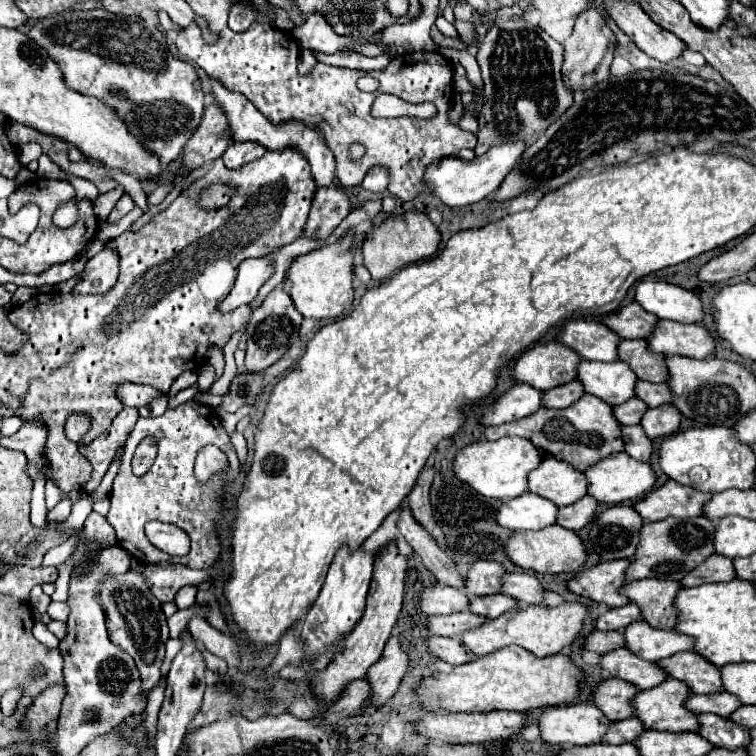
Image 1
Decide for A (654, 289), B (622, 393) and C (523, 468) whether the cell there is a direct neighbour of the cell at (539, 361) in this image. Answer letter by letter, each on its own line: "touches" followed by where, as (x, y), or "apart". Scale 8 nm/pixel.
A: apart
B: touches (576, 369)
C: apart

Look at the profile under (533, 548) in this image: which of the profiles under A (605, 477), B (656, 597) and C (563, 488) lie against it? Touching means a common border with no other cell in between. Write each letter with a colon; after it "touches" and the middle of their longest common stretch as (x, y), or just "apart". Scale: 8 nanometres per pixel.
A: apart
B: apart
C: apart

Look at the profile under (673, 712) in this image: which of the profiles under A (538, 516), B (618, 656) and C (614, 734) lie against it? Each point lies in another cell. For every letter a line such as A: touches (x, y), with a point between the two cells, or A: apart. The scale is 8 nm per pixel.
A: apart
B: touches (653, 686)
C: touches (640, 721)

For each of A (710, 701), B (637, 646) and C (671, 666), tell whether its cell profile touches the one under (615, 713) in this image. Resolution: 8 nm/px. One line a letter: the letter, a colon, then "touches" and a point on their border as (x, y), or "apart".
A: apart
B: apart
C: apart

